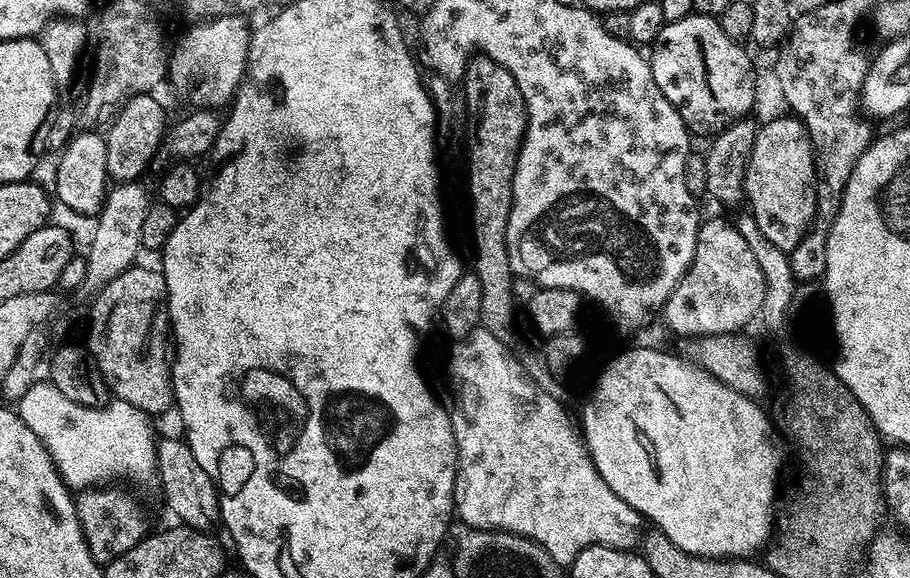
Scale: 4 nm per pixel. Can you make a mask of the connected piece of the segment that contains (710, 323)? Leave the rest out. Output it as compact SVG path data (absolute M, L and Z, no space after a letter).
M705 219L696 235L692 265L665 302L662 317L680 338L739 333L762 306L763 294L762 270L739 230L729 221Z

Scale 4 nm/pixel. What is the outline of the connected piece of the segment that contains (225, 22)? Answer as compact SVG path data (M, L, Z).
M227 14L214 15L203 22L196 22L192 29L181 38L175 41L170 52L168 62L167 79L172 80L176 92L184 100L192 103L191 107L196 110L216 110L219 104L227 105L236 95L240 81L244 78L244 67L248 64L248 41L250 39L250 27L243 15Z

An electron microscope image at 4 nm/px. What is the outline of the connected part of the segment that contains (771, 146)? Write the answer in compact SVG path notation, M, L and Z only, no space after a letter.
M785 114L769 124L759 125L754 150L748 156L744 195L758 229L790 254L807 234L816 212L816 153L812 151L812 140L803 120Z

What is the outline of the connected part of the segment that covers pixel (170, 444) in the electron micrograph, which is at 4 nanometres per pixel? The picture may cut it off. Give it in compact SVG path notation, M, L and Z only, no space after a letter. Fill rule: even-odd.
M180 438L177 440L157 439L155 475L160 475L160 488L164 491L164 500L168 508L177 516L181 525L197 528L203 532L215 529L221 523L220 494L216 484L198 466L198 458L190 450L190 446Z

